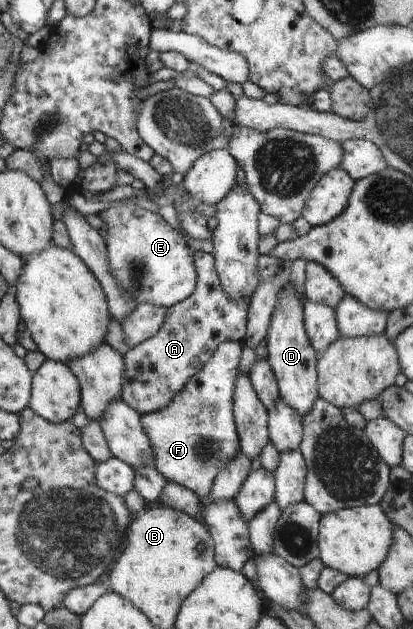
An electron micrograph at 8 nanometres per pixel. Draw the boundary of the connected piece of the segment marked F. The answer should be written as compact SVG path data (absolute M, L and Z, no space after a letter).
M226 341L219 344L206 363L204 368L195 372L183 388L162 410L140 415L139 421L143 433L149 440L154 453L154 466L167 482L176 484L191 490L200 500L206 501L211 493L212 485L221 468L231 461L240 450L236 423L234 420L234 381L238 376L241 346L236 341Z

